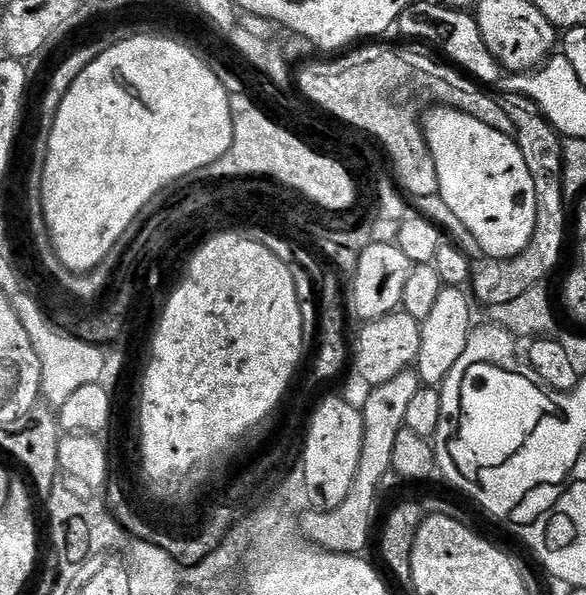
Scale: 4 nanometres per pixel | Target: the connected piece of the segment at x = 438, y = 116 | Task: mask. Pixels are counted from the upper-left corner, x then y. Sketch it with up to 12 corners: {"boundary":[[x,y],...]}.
{"boundary":[[450,106],[421,119],[437,197],[487,258],[538,228],[511,135]]}

